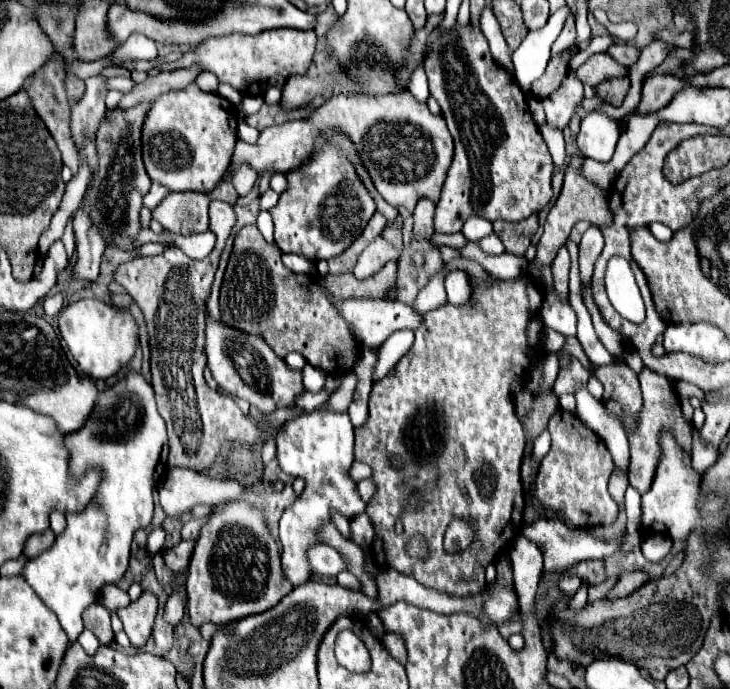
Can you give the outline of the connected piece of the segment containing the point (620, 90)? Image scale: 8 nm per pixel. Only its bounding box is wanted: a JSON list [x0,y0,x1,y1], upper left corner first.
[597,78,629,106]

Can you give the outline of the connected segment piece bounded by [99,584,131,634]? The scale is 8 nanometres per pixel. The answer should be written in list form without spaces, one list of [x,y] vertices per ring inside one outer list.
[[[116,584],[106,585],[101,590],[99,601],[111,612],[111,622],[114,634],[123,629],[116,610],[124,608],[131,603],[126,591],[121,590]]]

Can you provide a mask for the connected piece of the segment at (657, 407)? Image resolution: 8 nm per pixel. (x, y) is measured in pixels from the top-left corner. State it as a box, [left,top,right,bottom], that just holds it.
[629,368,691,492]

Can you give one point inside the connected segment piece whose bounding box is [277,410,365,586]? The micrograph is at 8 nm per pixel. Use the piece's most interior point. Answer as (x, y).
(319, 448)

